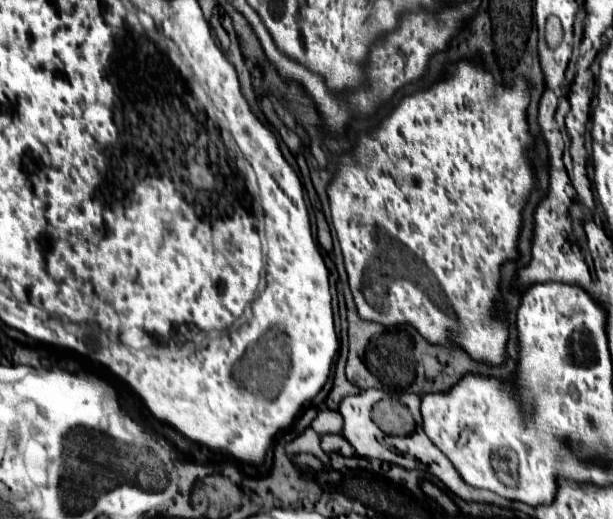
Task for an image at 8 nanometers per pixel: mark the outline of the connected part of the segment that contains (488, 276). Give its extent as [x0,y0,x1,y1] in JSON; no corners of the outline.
[328,61,534,365]

